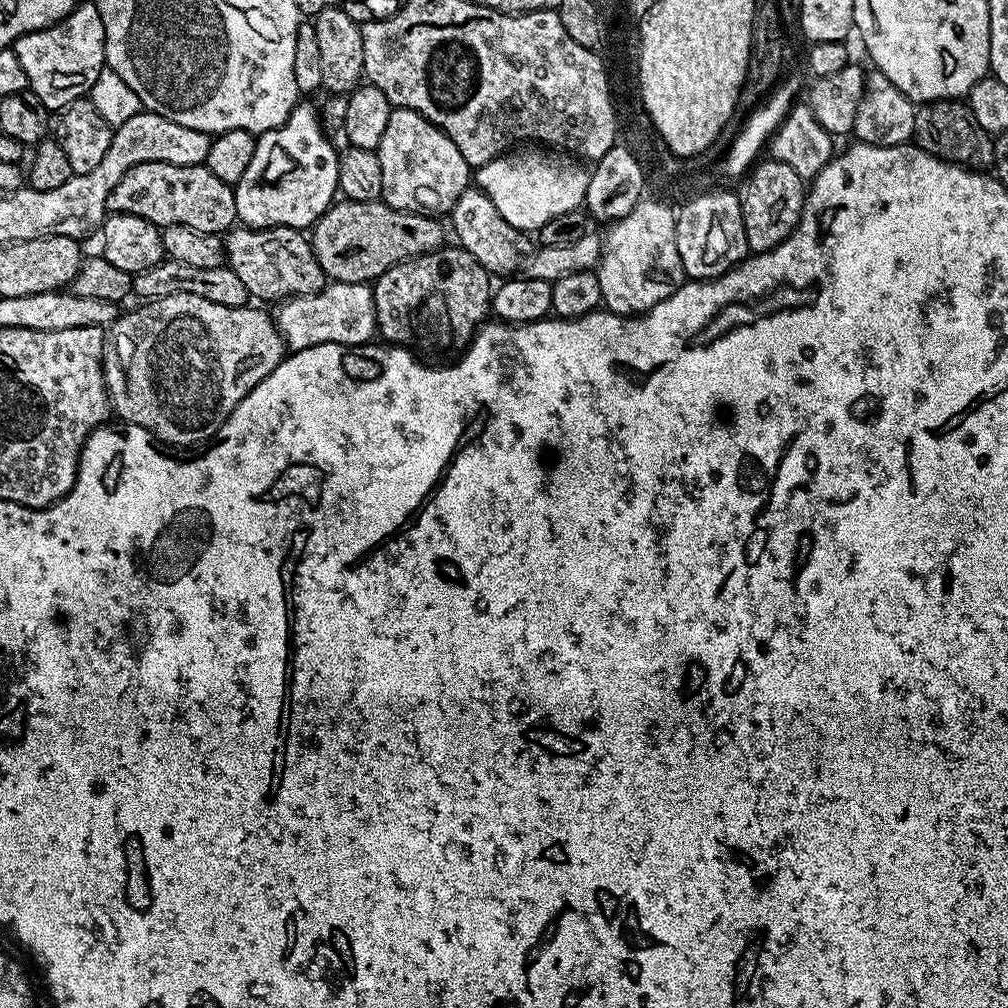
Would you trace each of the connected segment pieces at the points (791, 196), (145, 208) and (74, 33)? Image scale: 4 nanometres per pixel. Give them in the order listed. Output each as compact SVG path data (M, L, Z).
M771 158L762 160L751 169L750 175L743 181L744 192L739 193L746 242L748 251L752 254L777 248L796 229L806 195L806 182L798 174L794 174L794 170L786 166L786 162Z
M161 160L134 166L110 190L108 212L125 212L146 218L163 230L181 224L196 232L224 234L237 223L236 194L233 185L222 182L203 164L178 166Z
M81 2L64 20L19 36L14 47L26 70L29 89L50 110L62 110L70 102L87 97L98 82L98 74L106 68L102 14L94 2Z

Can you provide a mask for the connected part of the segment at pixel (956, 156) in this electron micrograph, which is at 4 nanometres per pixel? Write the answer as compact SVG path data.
M963 99L930 100L921 103L914 114L914 134L912 135L917 148L926 150L926 154L937 156L949 164L959 164L961 168L988 170L992 168L994 158L993 133L982 130L978 126L974 114L968 109Z

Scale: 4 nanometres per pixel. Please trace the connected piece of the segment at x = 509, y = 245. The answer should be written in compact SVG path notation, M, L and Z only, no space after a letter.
M469 186L460 195L458 202L452 208L450 219L452 219L452 228L456 231L457 238L460 239L457 240L459 247L465 248L470 254L474 254L474 258L478 258L480 265L489 274L496 274L496 272L508 272L504 274L515 273L534 251L533 241L532 244L528 241L531 240L529 233L522 232L519 228L510 226L510 222L506 222L506 218L502 218L502 214L498 214L498 206L494 206L494 202L490 202L488 195L475 186Z

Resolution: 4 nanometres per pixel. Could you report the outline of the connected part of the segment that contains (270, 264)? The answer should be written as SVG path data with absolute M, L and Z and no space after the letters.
M236 226L224 236L227 267L238 274L249 297L283 302L294 296L309 296L324 289L326 277L312 249L312 241L295 228L249 228Z

